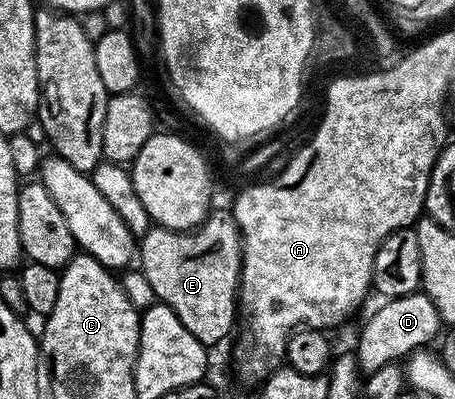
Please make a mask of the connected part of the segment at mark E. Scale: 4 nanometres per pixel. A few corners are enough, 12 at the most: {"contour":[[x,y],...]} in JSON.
{"contour":[[216,209],[194,230],[152,225],[137,266],[214,348],[237,318],[243,238]]}

